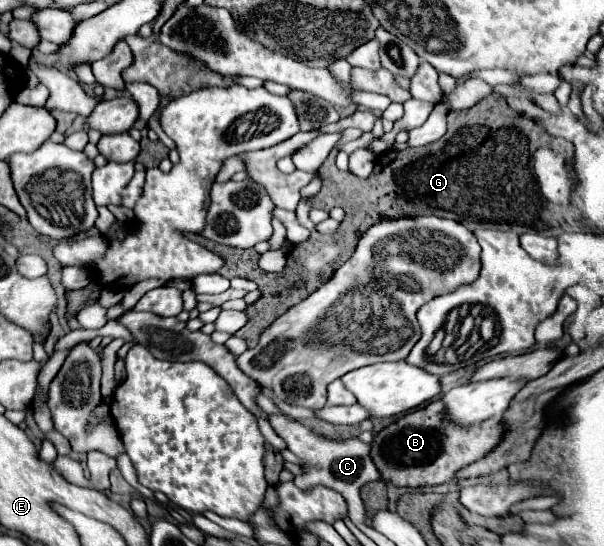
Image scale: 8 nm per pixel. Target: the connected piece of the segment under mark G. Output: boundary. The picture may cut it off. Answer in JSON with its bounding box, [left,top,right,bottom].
[194,94,550,348]

